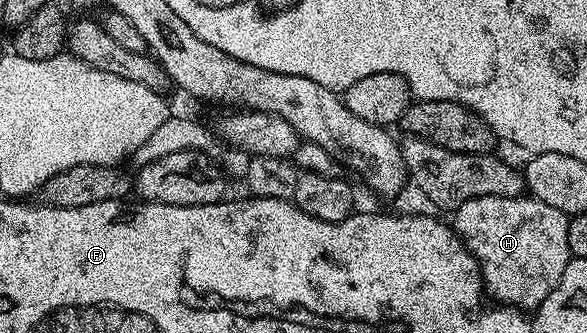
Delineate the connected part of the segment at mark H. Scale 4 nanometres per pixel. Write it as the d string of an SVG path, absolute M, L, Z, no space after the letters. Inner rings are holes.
M477 196L462 202L453 218L455 233L479 261L481 285L492 303L514 306L524 312L538 310L549 292L559 286L565 268L571 263L571 218L537 198Z

